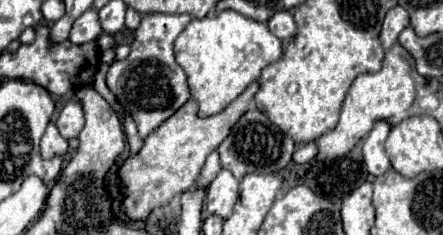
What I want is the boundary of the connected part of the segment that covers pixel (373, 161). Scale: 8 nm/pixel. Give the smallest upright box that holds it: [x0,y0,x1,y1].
[362,120,392,176]

